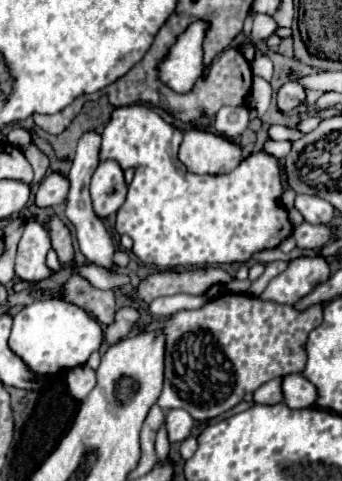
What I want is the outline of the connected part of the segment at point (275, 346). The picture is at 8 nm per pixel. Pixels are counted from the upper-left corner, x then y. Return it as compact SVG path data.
M224 294L208 302L200 310L180 310L168 320L152 320L146 330L160 328L166 334L166 372L164 390L158 398L162 410L182 408L194 420L212 420L232 410L246 392L258 390L262 384L276 376L302 374L306 366L306 342L308 334L322 324L322 306L314 304L304 312L296 312L292 306L264 302L248 294Z

